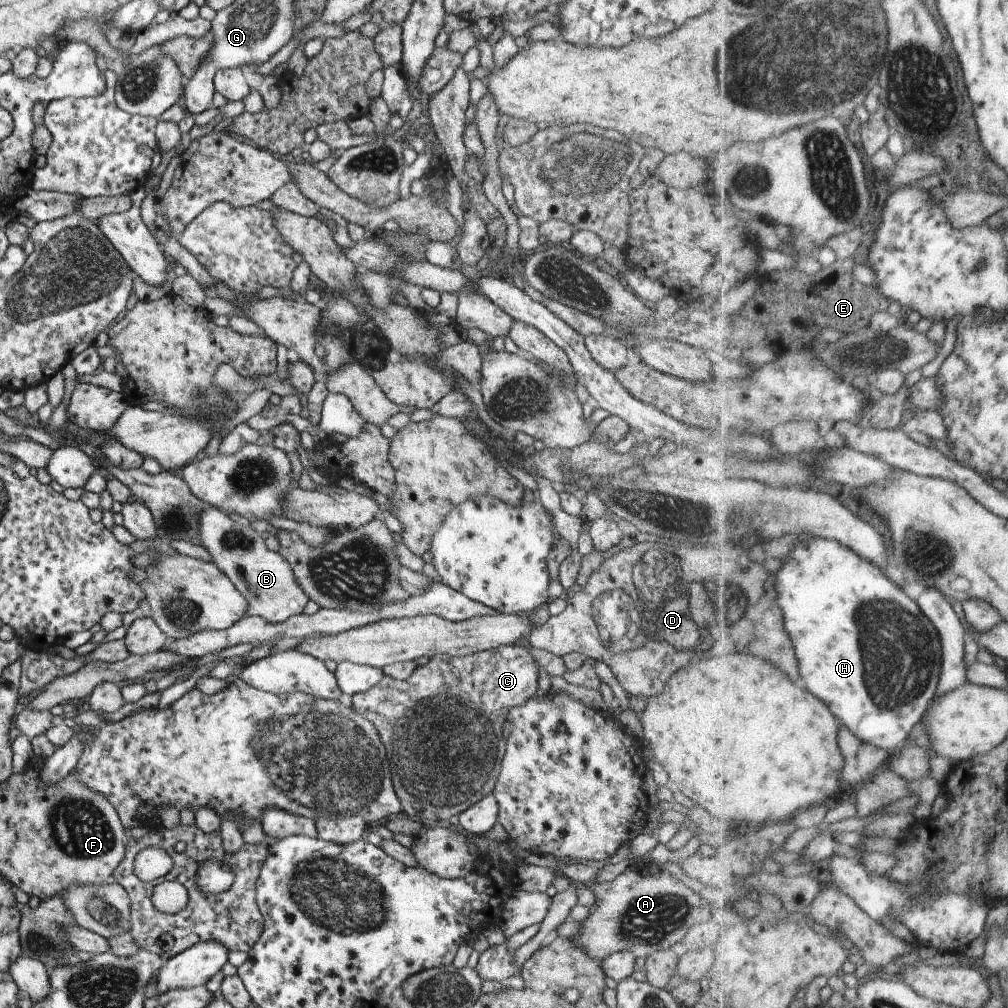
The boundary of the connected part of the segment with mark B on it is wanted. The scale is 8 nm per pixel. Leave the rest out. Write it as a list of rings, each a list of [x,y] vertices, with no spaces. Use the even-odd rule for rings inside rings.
[[[210,506],[200,512],[200,530],[202,546],[212,557],[212,562],[222,570],[232,585],[246,598],[244,617],[258,616],[272,624],[284,622],[292,616],[302,614],[308,604],[308,596],[298,586],[292,568],[279,553],[268,550],[262,533],[239,519]]]

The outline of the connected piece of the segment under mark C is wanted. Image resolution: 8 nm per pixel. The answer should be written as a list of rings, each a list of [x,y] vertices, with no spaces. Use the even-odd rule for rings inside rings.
[[[517,643],[514,645],[498,646],[498,648],[484,650],[464,657],[438,654],[430,659],[427,664],[424,664],[424,666],[417,666],[406,680],[398,680],[384,675],[383,680],[372,686],[370,690],[357,693],[348,699],[356,713],[362,714],[363,718],[374,724],[382,743],[385,745],[387,758],[391,762],[393,788],[397,798],[400,800],[403,808],[402,812],[405,816],[410,817],[418,814],[418,808],[416,808],[418,800],[434,800],[434,814],[438,812],[438,820],[448,820],[452,816],[460,815],[464,810],[468,810],[472,804],[476,804],[478,800],[482,800],[484,796],[492,793],[494,784],[496,784],[496,780],[498,779],[500,762],[502,762],[504,752],[506,752],[506,739],[503,734],[506,712],[512,706],[522,706],[524,702],[528,702],[532,696],[537,694],[540,669],[540,664],[534,659],[534,654],[526,646]]]

